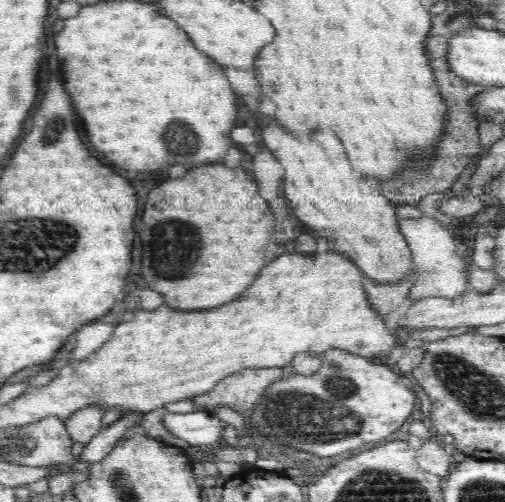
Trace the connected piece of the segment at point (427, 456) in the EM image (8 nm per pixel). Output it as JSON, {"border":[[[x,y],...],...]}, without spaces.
{"border":[[[431,438],[424,441],[422,447],[417,450],[418,465],[426,472],[432,473],[440,478],[446,477],[453,469],[450,464],[452,456],[448,447],[445,447],[438,438]]]}

